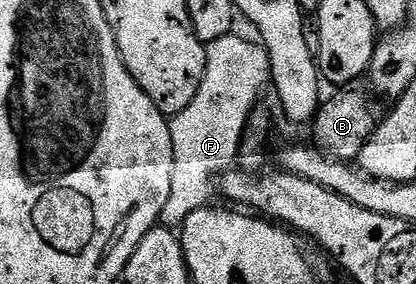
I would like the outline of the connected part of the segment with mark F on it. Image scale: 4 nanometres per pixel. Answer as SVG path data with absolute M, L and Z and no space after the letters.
M238 34L215 38L205 45L207 66L199 94L191 98L191 106L169 120L173 169L171 198L163 206L160 223L170 230L180 229L195 210L210 207L209 200L219 188L219 178L238 163L241 140L249 125L249 116L258 107L261 91L271 84L269 51L260 43L252 44Z

